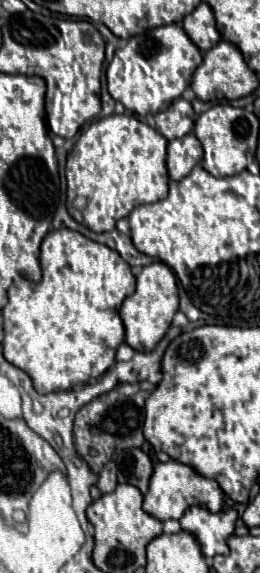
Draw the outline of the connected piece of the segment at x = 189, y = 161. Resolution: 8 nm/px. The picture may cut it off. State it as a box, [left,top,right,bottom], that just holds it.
[166,133,202,181]

